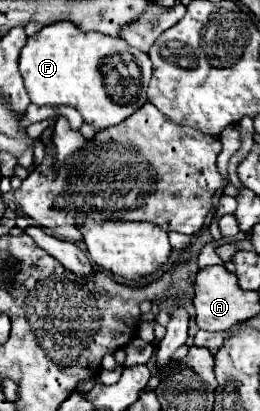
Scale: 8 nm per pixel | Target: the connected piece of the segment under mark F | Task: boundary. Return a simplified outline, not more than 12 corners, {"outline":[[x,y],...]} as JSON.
{"outline":[[72,22],[28,38],[36,106],[110,128],[144,106],[152,62]]}

